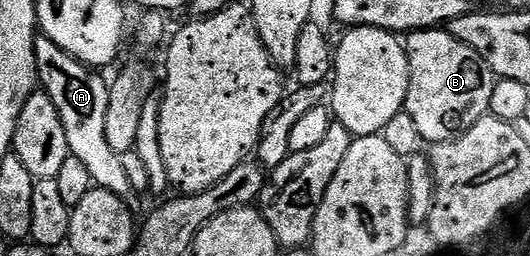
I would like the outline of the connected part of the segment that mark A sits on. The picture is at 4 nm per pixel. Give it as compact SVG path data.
M39 35L35 39L35 54L39 63L39 80L42 92L53 99L57 111L61 115L61 123L65 127L65 139L71 148L71 156L81 159L89 170L92 182L100 189L108 189L113 195L117 195L125 202L136 200L137 194L129 175L125 171L125 163L122 156L109 147L109 138L105 135L105 115L109 115L109 99L111 98L111 86L108 78L103 78L102 72L96 71L84 61L78 61L73 55L69 55L57 43L53 43L47 37Z

